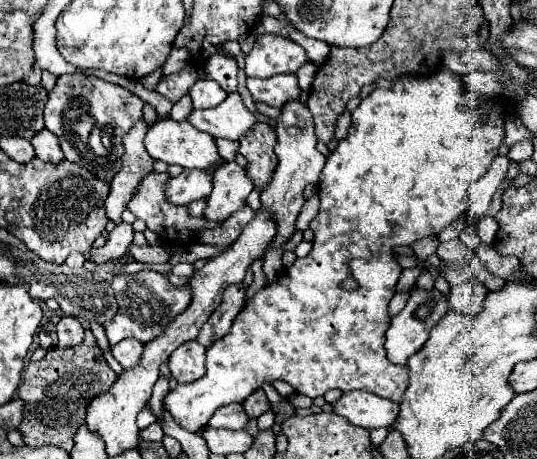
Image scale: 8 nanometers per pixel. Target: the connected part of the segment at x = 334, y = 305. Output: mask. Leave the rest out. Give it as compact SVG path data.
M440 69L440 73L434 73L430 77L402 77L400 81L386 81L386 79L378 79L376 81L376 89L364 97L360 101L360 105L354 109L352 113L352 125L348 129L348 135L338 143L338 147L326 157L326 165L320 173L320 209L318 215L310 221L310 229L314 231L314 241L312 241L312 251L304 257L304 259L296 259L296 263L282 271L278 275L278 281L274 281L272 285L264 285L252 299L248 305L244 305L244 309L236 315L236 321L230 329L230 333L226 337L222 337L220 341L216 341L210 349L208 349L208 359L206 359L206 375L200 381L194 383L186 383L186 385L176 385L176 389L172 389L166 399L164 399L164 407L170 411L170 415L188 431L196 433L200 431L200 427L204 427L208 423L208 419L212 417L212 413L218 407L230 405L230 403L242 403L248 395L252 395L254 391L258 391L262 387L262 383L272 383L276 379L286 381L288 385L294 387L296 393L306 395L306 397L322 397L326 391L330 389L340 389L342 393L348 391L368 391L374 395L380 395L384 399L390 399L394 403L400 403L400 397L404 395L404 389L408 387L408 367L398 367L392 365L386 359L386 351L384 351L384 333L390 325L390 313L388 313L388 303L392 299L392 295L396 293L396 283L398 277L402 273L402 267L398 265L396 257L394 257L394 247L398 245L412 245L418 239L430 237L430 235L438 235L444 227L448 227L452 221L456 221L461 216L467 214L467 218L478 215L472 211L472 187L480 181L480 177L486 173L488 165L492 163L492 159L498 155L498 147L504 139L504 119L506 113L510 111L512 105L504 105L494 103L494 101L484 101L484 99L470 99L466 95L464 89L464 81L460 75L448 71L448 69Z

